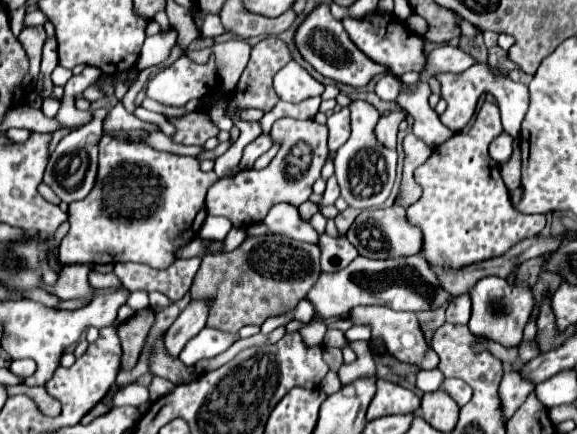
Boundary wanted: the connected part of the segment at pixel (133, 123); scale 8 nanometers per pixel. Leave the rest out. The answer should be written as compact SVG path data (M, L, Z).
M121 100L119 103L103 120L103 132L105 134L111 134L111 132L119 132L119 130L137 130L137 128L145 128L145 130L153 130L157 128L155 124L147 124L147 122L141 122L139 118L135 118L133 114L125 112Z

